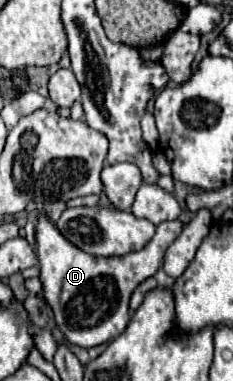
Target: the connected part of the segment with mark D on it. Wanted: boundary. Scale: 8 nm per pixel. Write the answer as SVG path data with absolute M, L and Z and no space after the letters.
M40 215L36 227L36 255L40 263L40 281L44 287L46 303L52 307L56 327L62 331L66 341L80 347L96 347L118 337L130 321L128 303L132 291L160 269L164 251L182 233L182 229L184 223L180 219L164 221L162 225L158 225L156 235L142 251L128 253L122 257L100 259L68 243L54 227L54 223L46 215Z

